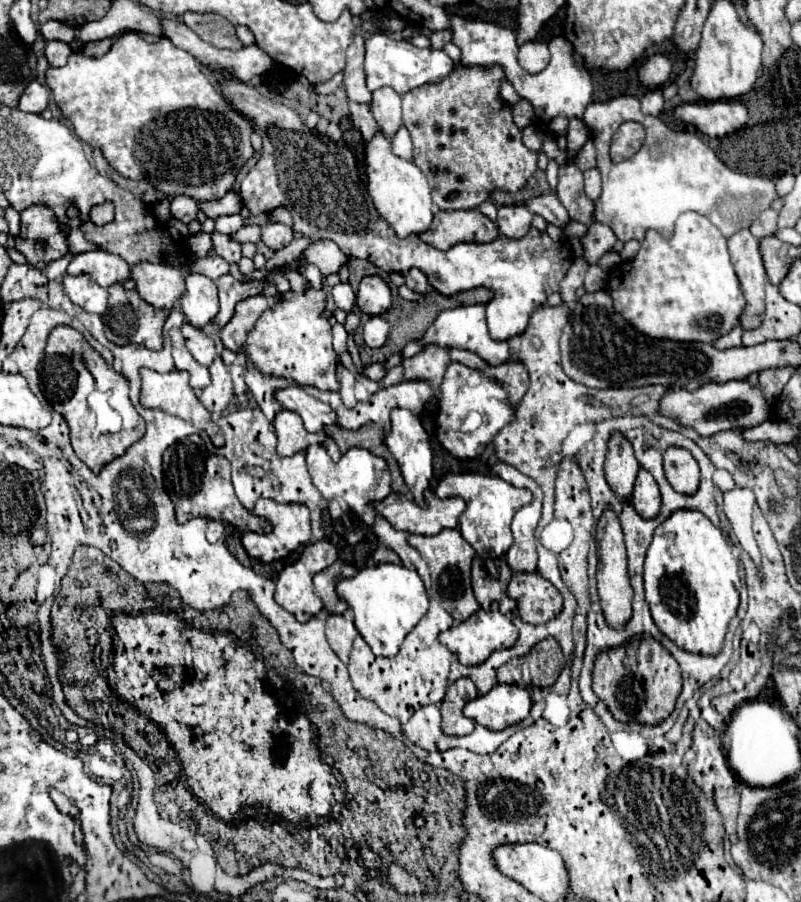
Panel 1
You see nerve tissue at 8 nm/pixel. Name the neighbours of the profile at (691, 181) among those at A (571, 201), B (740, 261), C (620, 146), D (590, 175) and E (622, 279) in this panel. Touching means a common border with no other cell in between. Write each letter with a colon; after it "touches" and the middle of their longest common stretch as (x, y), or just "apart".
A: touches (593, 210)
B: touches (737, 231)
C: touches (636, 151)
D: touches (601, 182)
E: touches (676, 221)

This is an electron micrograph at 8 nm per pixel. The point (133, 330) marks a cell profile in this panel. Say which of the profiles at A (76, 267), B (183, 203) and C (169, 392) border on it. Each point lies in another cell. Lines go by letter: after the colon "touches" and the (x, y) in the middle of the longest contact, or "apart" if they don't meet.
A: touches (114, 283)
B: apart
C: apart

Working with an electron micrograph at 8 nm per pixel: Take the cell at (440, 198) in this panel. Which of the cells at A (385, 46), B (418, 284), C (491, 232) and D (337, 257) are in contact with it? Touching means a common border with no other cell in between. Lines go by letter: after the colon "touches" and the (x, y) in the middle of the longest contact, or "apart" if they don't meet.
A: touches (428, 83)
B: apart
C: touches (456, 209)
D: apart

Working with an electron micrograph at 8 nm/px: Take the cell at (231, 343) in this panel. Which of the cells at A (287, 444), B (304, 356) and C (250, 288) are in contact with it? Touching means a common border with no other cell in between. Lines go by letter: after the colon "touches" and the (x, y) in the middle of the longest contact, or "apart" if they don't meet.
A: apart
B: touches (257, 320)
C: touches (235, 306)

